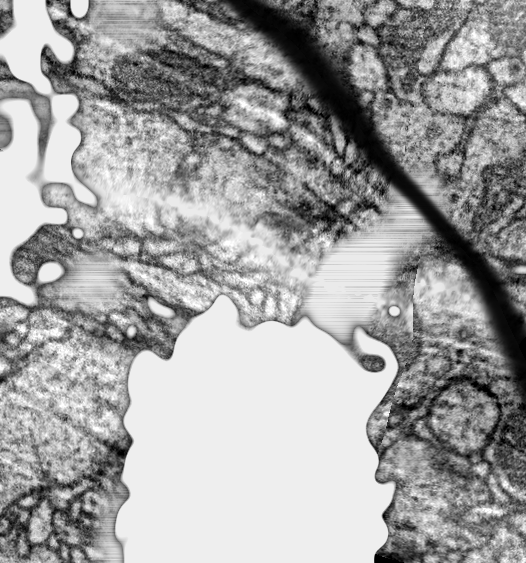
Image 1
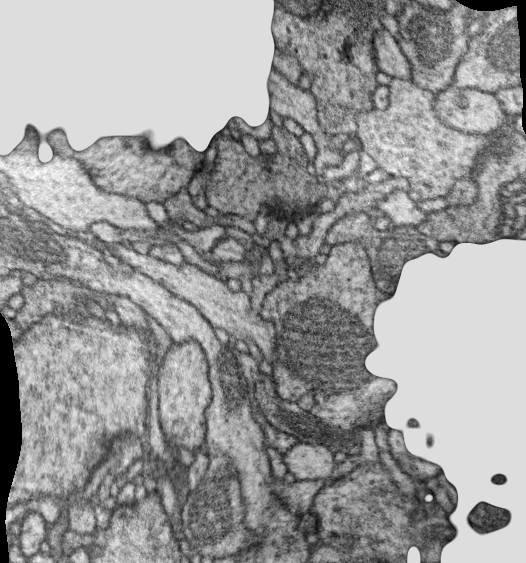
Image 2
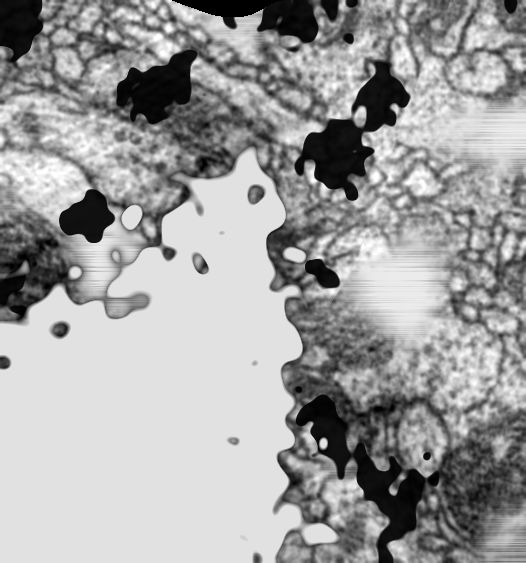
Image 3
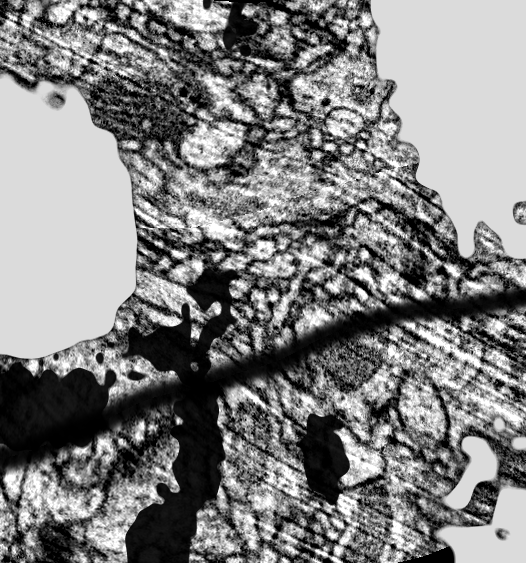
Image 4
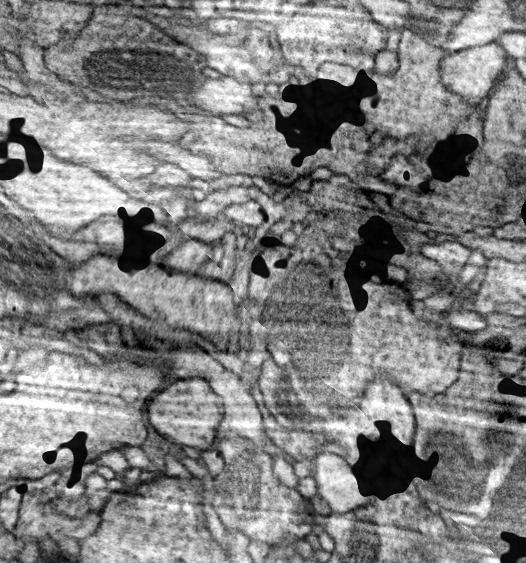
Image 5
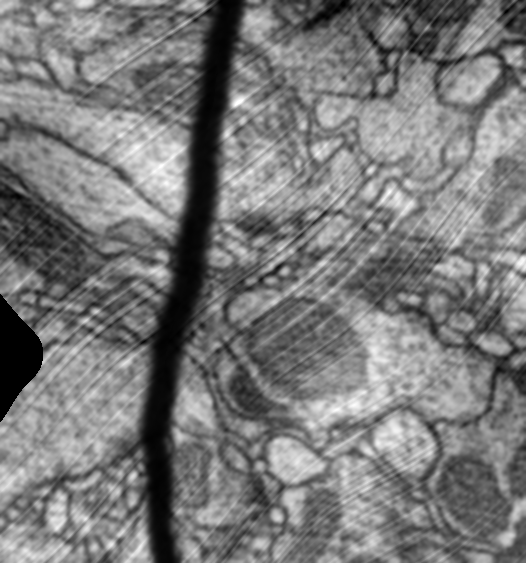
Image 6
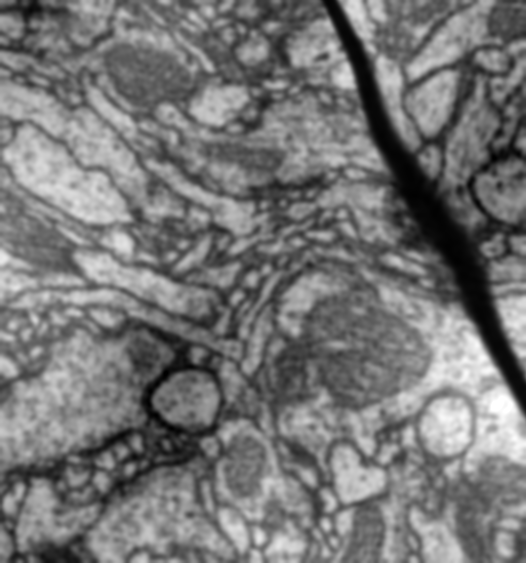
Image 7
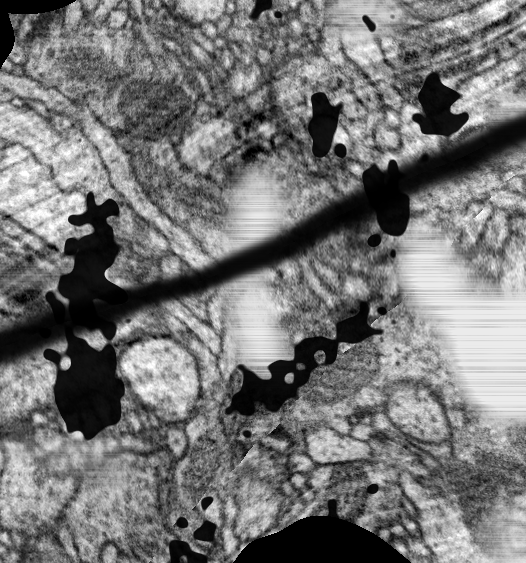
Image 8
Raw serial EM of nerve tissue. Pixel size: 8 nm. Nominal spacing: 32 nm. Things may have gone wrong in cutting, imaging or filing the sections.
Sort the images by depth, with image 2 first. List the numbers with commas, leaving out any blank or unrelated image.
2, 3, 1, 6, 5, 4, 7, 8

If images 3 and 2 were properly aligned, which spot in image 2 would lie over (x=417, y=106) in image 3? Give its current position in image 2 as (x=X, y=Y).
(x=397, y=134)

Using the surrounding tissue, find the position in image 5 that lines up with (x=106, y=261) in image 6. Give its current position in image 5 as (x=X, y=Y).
(x=77, y=271)

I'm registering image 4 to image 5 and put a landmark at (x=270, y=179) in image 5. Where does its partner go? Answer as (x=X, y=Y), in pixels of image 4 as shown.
(x=303, y=220)

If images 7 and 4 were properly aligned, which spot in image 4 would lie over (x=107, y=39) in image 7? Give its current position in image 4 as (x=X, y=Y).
(x=96, y=73)

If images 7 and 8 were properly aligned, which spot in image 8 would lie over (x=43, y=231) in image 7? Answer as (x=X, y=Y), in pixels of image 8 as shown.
(x=20, y=261)

